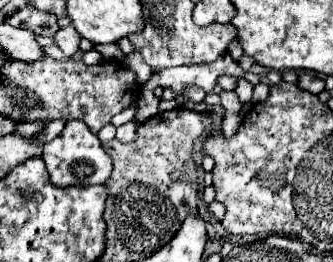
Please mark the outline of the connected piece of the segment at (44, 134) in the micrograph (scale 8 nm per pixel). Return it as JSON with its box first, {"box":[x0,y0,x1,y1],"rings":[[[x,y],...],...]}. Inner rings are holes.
{"box":[40,120,66,142],"rings":[[[52,120],[52,122],[40,132],[42,142],[50,142],[56,134],[60,134],[60,130],[64,128],[64,124],[66,124],[66,120]]]}

